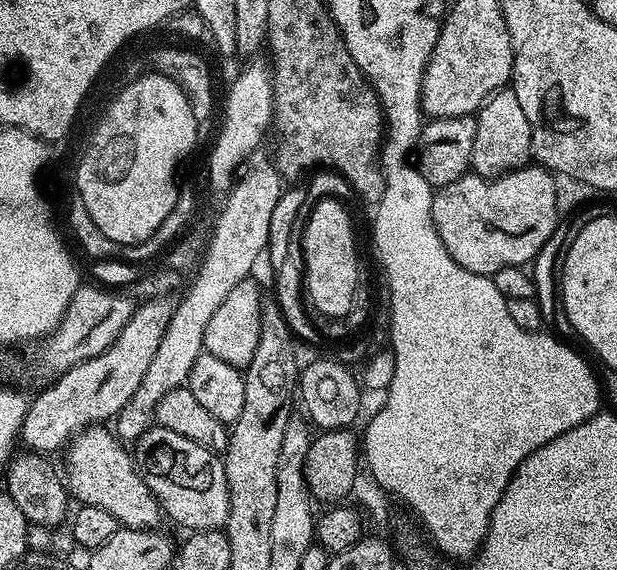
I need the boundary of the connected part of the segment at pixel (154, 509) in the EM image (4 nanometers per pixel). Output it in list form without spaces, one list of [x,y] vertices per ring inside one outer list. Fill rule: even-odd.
[[[104,424],[89,425],[81,430],[67,446],[69,462],[63,468],[67,489],[74,502],[103,507],[115,515],[118,526],[127,529],[153,529],[163,521],[163,510],[116,432]]]

